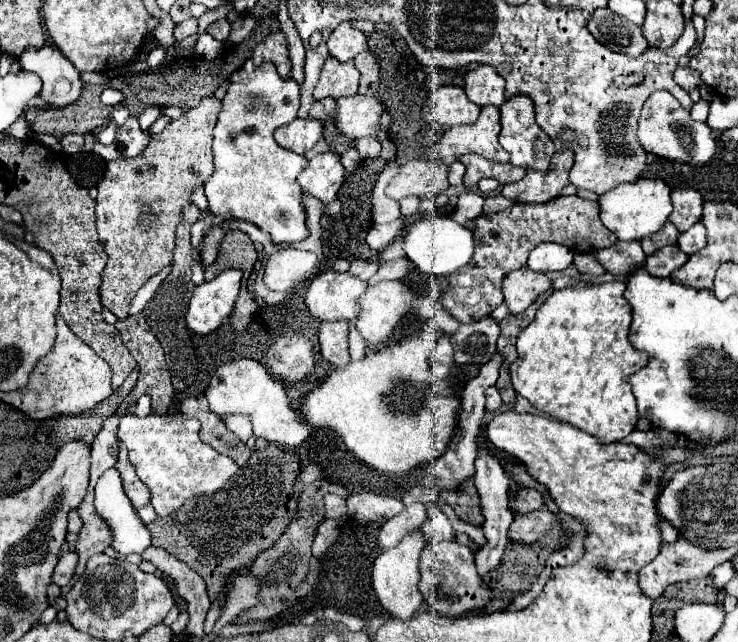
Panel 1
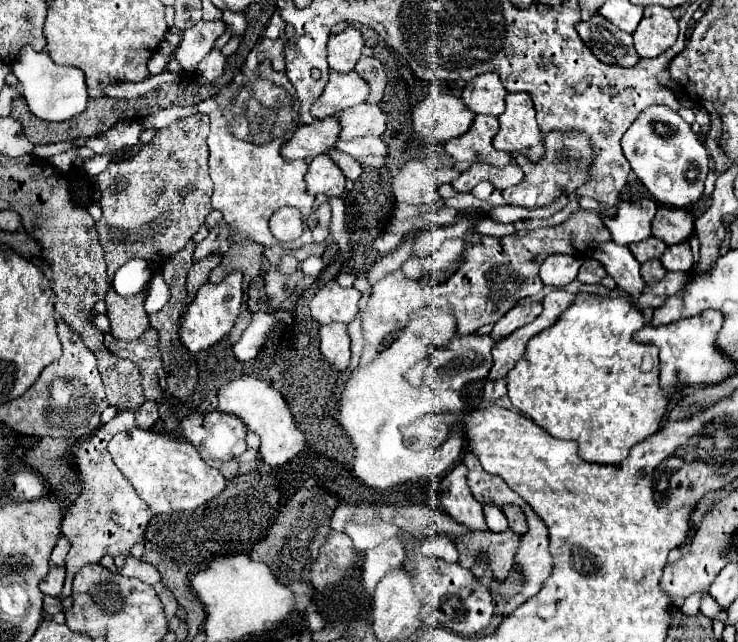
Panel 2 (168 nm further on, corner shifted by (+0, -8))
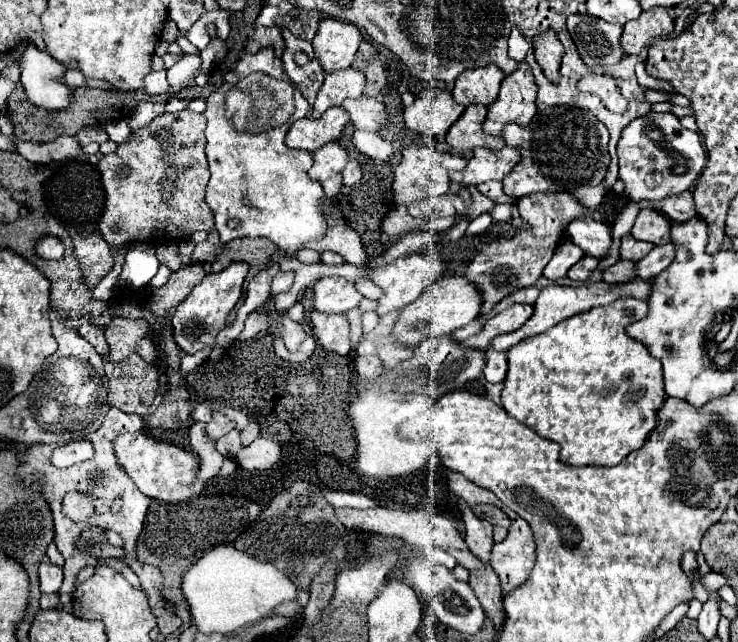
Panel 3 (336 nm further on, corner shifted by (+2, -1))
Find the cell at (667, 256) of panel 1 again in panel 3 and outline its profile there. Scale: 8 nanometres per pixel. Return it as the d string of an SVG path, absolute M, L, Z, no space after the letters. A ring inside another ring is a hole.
M618 261L612 267L604 269L604 273L602 273L604 283L628 283L632 279L636 279L632 261Z

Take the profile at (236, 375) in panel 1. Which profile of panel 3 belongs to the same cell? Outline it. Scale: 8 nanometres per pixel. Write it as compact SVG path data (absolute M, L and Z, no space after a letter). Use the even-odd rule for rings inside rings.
M260 435L248 447L242 447L236 459L242 469L270 469L280 459L280 443L272 435Z

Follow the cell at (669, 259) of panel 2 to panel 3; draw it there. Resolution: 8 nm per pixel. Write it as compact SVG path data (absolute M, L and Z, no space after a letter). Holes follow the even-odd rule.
M672 243L654 247L640 263L636 263L638 279L642 279L642 281L654 279L660 271L664 271L672 263L672 259L674 259L674 245Z

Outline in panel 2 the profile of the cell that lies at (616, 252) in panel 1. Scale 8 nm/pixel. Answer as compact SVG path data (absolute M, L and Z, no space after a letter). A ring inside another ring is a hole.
M586 258L582 262L582 268L578 272L578 280L586 282L586 284L598 284L602 278L606 276L606 270L602 268L602 264L598 264L598 260L594 258Z

